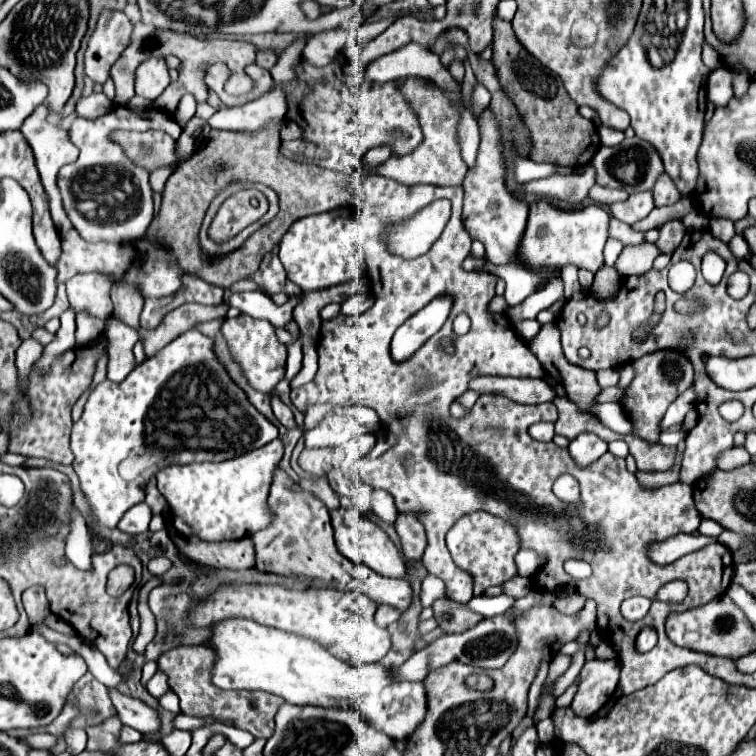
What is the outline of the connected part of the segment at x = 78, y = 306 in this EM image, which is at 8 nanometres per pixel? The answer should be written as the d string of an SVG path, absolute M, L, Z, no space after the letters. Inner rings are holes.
M82 273L72 277L66 283L66 289L68 289L68 299L74 313L86 311L86 313L92 313L94 317L108 319L112 311L112 301L110 301L112 283L114 281L102 273ZM106 303L108 303L108 309L104 311Z

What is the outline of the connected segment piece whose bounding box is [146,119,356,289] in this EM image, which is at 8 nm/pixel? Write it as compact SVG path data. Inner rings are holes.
M274 119L252 133L212 129L204 145L188 161L184 161L182 167L176 173L172 173L170 179L166 181L162 193L164 195L162 209L158 217L154 217L152 225L148 227L146 237L170 241L170 245L174 245L176 249L176 257L180 265L184 265L184 271L202 277L204 281L216 287L226 289L232 283L252 275L258 269L262 255L266 251L272 251L280 243L280 239L292 227L294 221L314 213L326 213L336 207L356 203L354 195L346 187L346 181L350 177L348 173L336 173L312 163L296 163L280 153L282 121L284 119ZM230 181L252 181L252 183L268 185L280 197L280 211L276 219L272 219L268 225L262 225L236 251L220 257L204 257L198 239L204 213L208 211L208 205L212 203L216 193L220 193L224 185L230 185Z

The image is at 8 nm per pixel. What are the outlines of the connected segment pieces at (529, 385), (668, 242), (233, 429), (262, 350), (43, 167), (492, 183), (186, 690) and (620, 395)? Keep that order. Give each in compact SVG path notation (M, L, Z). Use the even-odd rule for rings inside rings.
M476 377L470 381L470 389L482 393L504 395L516 403L546 403L556 397L554 389L548 385L546 379L532 379L532 377Z
M668 221L660 227L660 237L658 241L654 243L658 247L660 253L666 253L666 255L672 255L674 249L680 245L682 237L686 233L686 227L682 221Z
M190 329L190 331L182 333L180 337L176 337L174 341L170 341L166 347L162 347L154 357L148 357L142 365L136 365L136 367L132 369L132 373L130 373L122 383L112 383L112 381L106 379L104 383L100 383L100 385L90 393L90 399L88 399L88 403L86 403L86 407L84 407L82 419L80 419L78 423L74 423L74 427L72 427L72 453L74 453L74 457L76 457L74 463L72 463L72 467L74 467L74 471L78 473L80 489L82 489L82 495L84 495L84 499L86 499L88 507L90 507L92 523L94 523L96 527L114 529L114 527L118 525L118 521L122 519L122 515L124 515L130 507L134 507L134 505L138 505L138 503L144 501L144 489L142 489L142 487L144 487L162 467L168 467L168 465L174 465L174 463L226 461L226 459L234 459L234 457L240 457L240 455L244 455L244 453L250 453L250 451L254 451L254 449L260 449L260 447L264 447L266 443L270 443L270 441L274 441L274 439L278 439L278 429L276 429L262 413L258 413L258 411L250 405L250 401L246 399L244 391L232 383L232 379L228 377L226 369L224 369L224 367L216 361L216 357L214 357L212 339L208 339L206 335L198 333L196 329ZM128 457L143 460L141 473L134 481L124 481L124 479L118 475L118 465Z
M238 315L236 319L224 319L220 327L228 349L232 353L232 359L240 365L242 375L260 393L272 393L276 383L284 377L286 371L286 355L288 349L282 345L276 337L276 329L270 321L266 319L254 319L250 315Z
M44 105L36 107L34 113L24 121L24 125L20 127L20 131L22 131L24 139L28 141L28 145L34 149L34 157L36 157L36 163L38 163L38 169L40 169L42 185L44 185L44 189L46 189L46 193L48 193L48 199L50 199L52 219L54 219L58 231L60 231L60 233L66 233L66 231L72 227L72 223L70 223L70 219L66 217L66 213L64 213L64 209L62 209L60 191L58 191L58 187L56 187L56 175L58 175L58 169L60 169L62 165L76 161L76 157L78 157L78 149L70 143L68 133L66 133L64 129L56 127L56 125L50 125L50 123L46 121L46 117L48 117L48 109L46 109Z
M482 113L480 117L480 149L476 167L468 169L464 179L464 213L462 221L472 239L478 239L486 247L486 259L492 265L518 265L518 247L528 223L528 205L514 199L504 185L504 159L500 149L500 133L494 117Z
M182 645L182 647L170 649L168 653L162 653L156 663L158 663L158 669L168 675L170 689L180 697L180 709L182 709L184 715L212 717L214 721L228 721L236 729L244 729L244 731L252 733L254 739L272 737L274 715L280 709L280 705L284 703L284 699L270 695L266 691L224 691L224 689L216 689L216 685L212 685L212 669L214 669L214 663L216 663L216 651L210 645Z
M610 387L610 389L604 389L600 395L598 395L598 401L610 401L610 403L620 403L624 399L624 393L628 391L628 387Z

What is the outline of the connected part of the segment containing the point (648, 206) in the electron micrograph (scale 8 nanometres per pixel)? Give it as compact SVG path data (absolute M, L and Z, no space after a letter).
M644 191L644 193L634 193L630 195L626 201L622 203L614 203L610 205L610 211L616 219L634 225L640 219L644 219L650 211L654 209L654 201L652 201L652 191Z

